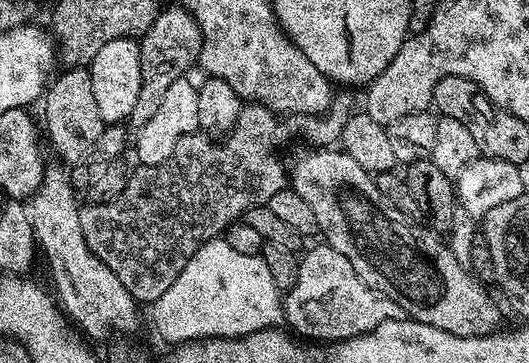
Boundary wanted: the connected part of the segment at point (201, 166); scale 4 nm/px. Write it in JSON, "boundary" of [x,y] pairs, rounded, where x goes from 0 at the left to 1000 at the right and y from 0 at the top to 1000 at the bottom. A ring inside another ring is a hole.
{"boundary":[[[497,287],[457,295],[454,314],[448,317],[448,342],[440,361],[423,377],[425,397],[403,397],[405,377],[378,358],[353,369],[346,380],[338,380],[338,394],[331,399],[331,413],[323,413],[323,435],[316,435],[316,446],[301,446],[293,457],[270,452],[253,460],[253,474],[250,466],[242,477],[233,523],[217,548],[202,554],[200,562],[170,562],[166,556],[153,562],[149,623],[157,631],[157,656],[164,667],[172,700],[180,700],[180,711],[187,711],[187,722],[200,727],[210,744],[210,755],[217,755],[217,766],[225,766],[225,777],[233,777],[233,788],[240,788],[240,799],[251,813],[261,840],[285,843],[295,826],[308,821],[308,810],[319,796],[323,777],[331,777],[331,766],[338,766],[338,755],[346,755],[346,733],[353,733],[353,722],[361,722],[369,689],[376,689],[391,667],[412,658],[435,617],[450,614],[473,573],[507,565],[510,545],[527,534],[527,523],[541,518],[539,452],[531,444],[531,430],[524,416],[529,413],[531,397],[544,391],[546,375],[539,364],[524,364],[524,331],[526,322]]]}

